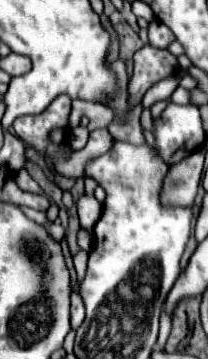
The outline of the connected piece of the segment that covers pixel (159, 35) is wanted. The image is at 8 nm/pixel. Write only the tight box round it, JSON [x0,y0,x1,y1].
[148,21,174,49]

